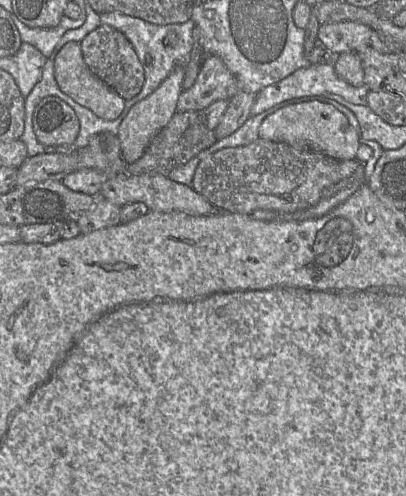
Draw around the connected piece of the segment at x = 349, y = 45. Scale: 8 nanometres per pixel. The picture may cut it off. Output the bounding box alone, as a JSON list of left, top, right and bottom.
[318,21,372,55]

